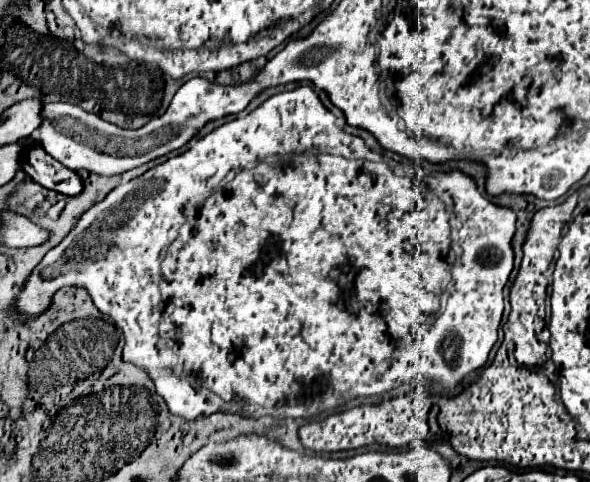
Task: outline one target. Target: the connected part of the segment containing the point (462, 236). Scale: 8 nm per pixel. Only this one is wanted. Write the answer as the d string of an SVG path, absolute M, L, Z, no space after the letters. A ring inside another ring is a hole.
M300 86L300 88L288 90L288 92L274 94L274 96L270 96L266 102L262 102L256 110L252 110L250 114L246 114L244 118L236 118L236 120L232 120L232 122L228 122L228 124L222 124L220 128L212 130L208 136L202 136L202 138L196 140L194 146L190 146L186 152L182 152L182 154L178 154L178 156L166 160L164 164L158 164L158 166L150 168L146 174L142 174L142 176L138 176L138 178L132 178L132 180L126 182L126 184L116 186L116 190L110 190L108 196L106 196L104 200L100 200L100 202L96 202L94 206L90 206L90 208L78 218L76 226L64 236L64 240L62 240L58 246L54 246L52 250L48 250L48 254L42 258L42 262L34 268L32 276L28 278L26 290L28 290L28 294L34 296L36 300L40 300L40 298L48 300L48 298L54 294L54 290L58 290L58 288L62 288L62 286L84 288L84 290L90 294L94 306L96 306L102 314L110 316L118 328L122 328L124 340L126 340L126 342L124 342L124 350L122 350L122 358L128 360L128 362L132 362L132 364L138 366L140 370L144 370L144 372L152 378L152 382L154 382L154 386L156 386L156 392L164 398L168 410L170 410L174 416L180 416L180 418L186 420L186 422L196 420L196 418L200 418L200 416L214 414L214 412L240 414L240 416L244 416L244 418L274 416L274 418L306 418L306 420L308 420L308 418L318 418L322 412L332 412L332 410L344 406L346 402L350 402L350 400L354 400L354 398L388 394L390 390L396 390L396 388L400 388L400 386L404 386L404 384L410 384L416 376L424 376L426 380L436 380L436 382L432 382L432 384L434 384L434 386L440 384L440 394L450 394L450 392L454 392L454 390L460 386L460 382L468 376L468 372L480 370L480 368L486 364L488 354L490 354L490 350L492 350L492 346L494 346L494 342L496 342L496 338L498 338L498 324L500 324L500 320L502 320L502 310L504 310L504 298L502 298L502 294L504 294L504 286L506 286L508 276L510 276L512 266L514 266L514 252L512 252L512 248L510 248L510 240L512 240L514 230L516 230L516 212L514 212L512 208L498 206L498 204L490 202L490 198L484 196L484 194L478 190L478 186L474 184L474 178L468 176L468 174L464 174L462 170L433 172L428 175L427 177L430 177L436 186L435 192L432 192L428 186L418 186L410 176L396 176L396 174L390 170L390 166L382 161L382 152L371 151L367 148L362 138L350 136L350 134L346 134L342 128L336 126L336 116L322 104L322 100L320 100L318 94L314 92L314 88L310 88L310 86ZM252 142L258 142L258 152L252 152ZM252 160L256 160L256 166L254 166L254 168L246 168ZM230 170L236 170L234 178L230 180L230 186L228 186L228 182L226 182L224 186L219 186L220 180L222 180ZM206 204L222 204L222 216L218 216L218 210L206 210ZM185 207L191 207L192 210L195 209L194 214L192 214L188 220L186 220L186 217L182 214L182 208ZM446 208L448 212L451 212L451 233L450 230L448 230L448 214L444 214ZM450 239L451 242L455 242L454 256L456 256L456 258L449 253L449 264L446 264L444 256L446 256L448 252L451 252ZM230 380L236 380L236 386L230 386Z

